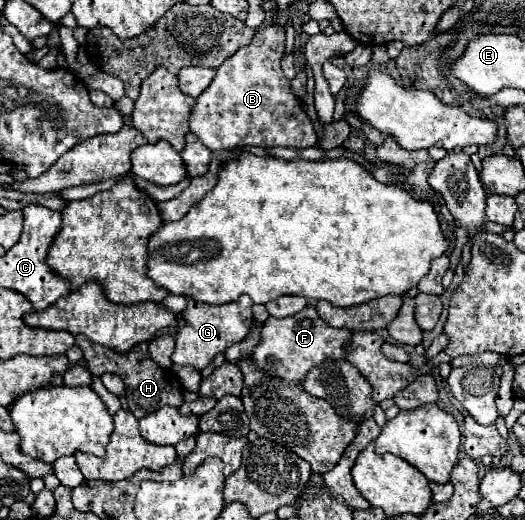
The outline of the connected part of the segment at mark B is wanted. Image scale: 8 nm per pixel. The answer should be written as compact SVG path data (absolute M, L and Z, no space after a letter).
M280 25L260 27L252 43L228 57L216 69L212 83L196 97L188 119L190 133L194 133L210 151L250 145L296 149L316 145L316 131L280 69L284 41L286 37Z

